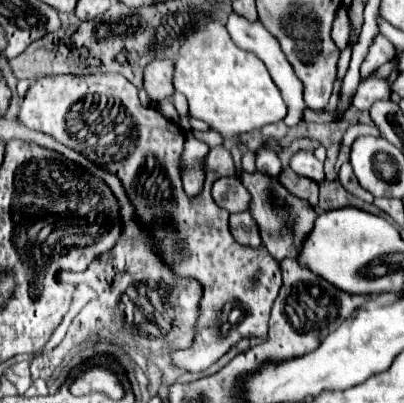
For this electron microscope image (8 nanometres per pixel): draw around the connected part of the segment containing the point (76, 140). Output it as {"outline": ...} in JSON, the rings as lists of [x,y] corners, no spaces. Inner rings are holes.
{"outline":[[[114,73],[42,77],[28,89],[18,121],[32,131],[54,137],[88,161],[104,165],[106,171],[114,173],[134,205],[140,227],[152,229],[152,233],[164,227],[158,241],[164,263],[178,277],[192,277],[202,283],[204,291],[194,325],[194,343],[188,349],[170,353],[174,367],[188,373],[202,373],[240,339],[266,337],[270,309],[282,285],[280,267],[264,247],[250,249],[236,243],[226,225],[226,211],[214,207],[210,197],[212,183],[218,177],[238,173],[228,149],[214,147],[210,151],[204,191],[188,199],[178,173],[178,157],[184,145],[182,129],[166,121],[156,109],[142,107],[138,89],[130,81],[118,81]],[[154,219],[162,219],[162,223],[156,225]],[[252,277],[258,277],[258,281]]]}

